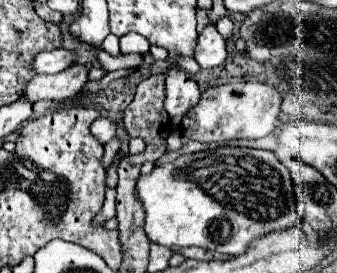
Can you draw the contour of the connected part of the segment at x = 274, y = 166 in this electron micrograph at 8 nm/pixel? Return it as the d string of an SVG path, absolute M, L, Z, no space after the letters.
M215 148L207 152L183 154L177 162L159 164L151 174L139 176L137 200L145 212L145 234L153 244L161 246L199 246L205 250L215 250L221 254L237 256L255 236L263 236L271 230L291 228L299 222L299 204L295 196L295 184L289 176L289 170L273 156L269 150L253 148Z

